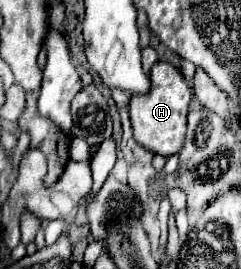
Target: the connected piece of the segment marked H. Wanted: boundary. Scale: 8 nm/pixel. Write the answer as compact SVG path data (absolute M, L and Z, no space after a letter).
M156 62L150 72L150 80L152 86L146 94L130 98L130 120L134 138L140 146L152 150L154 154L172 156L182 150L182 142L186 136L186 112L192 100L192 88L188 86L182 72L168 62Z

